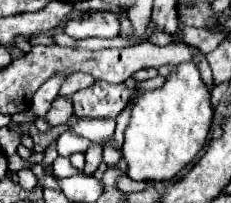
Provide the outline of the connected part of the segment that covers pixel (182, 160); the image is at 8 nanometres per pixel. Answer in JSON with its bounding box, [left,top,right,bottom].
[124,65,214,181]

